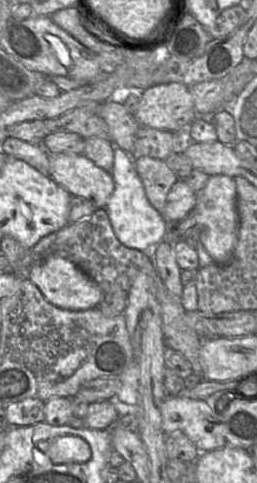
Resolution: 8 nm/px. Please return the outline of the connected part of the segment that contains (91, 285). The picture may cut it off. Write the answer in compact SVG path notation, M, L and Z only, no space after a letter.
M48 257L34 261L25 277L33 282L51 304L66 310L80 311L97 307L102 299L99 285L82 269L62 257Z

